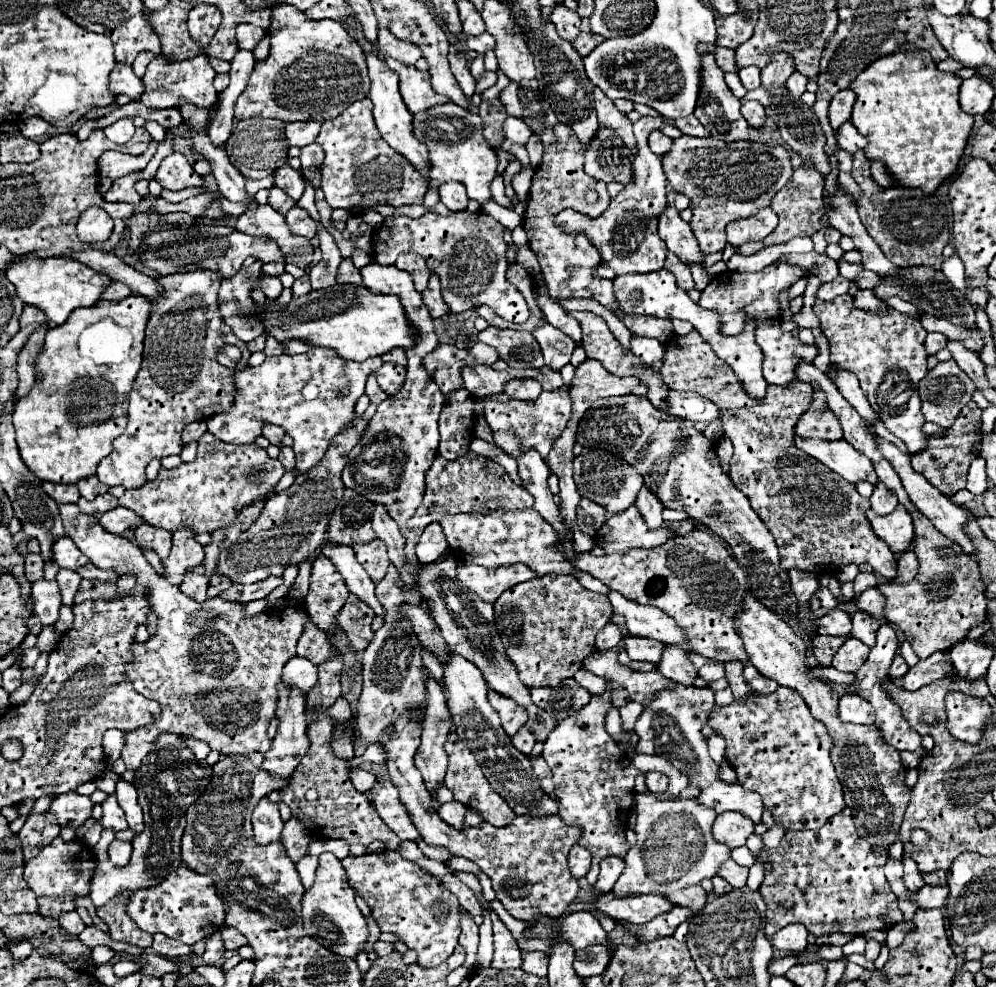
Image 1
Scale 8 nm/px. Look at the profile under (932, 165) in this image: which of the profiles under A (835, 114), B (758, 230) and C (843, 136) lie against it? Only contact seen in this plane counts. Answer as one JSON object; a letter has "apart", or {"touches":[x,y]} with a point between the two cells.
{"A":{"touches":[854,101]},"B":"apart","C":{"touches":[859,133]}}

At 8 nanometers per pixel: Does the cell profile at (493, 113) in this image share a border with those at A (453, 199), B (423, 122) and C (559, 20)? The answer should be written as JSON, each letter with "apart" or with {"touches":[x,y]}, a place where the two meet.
{"A":"apart","B":{"touches":[488,142]},"C":"apart"}

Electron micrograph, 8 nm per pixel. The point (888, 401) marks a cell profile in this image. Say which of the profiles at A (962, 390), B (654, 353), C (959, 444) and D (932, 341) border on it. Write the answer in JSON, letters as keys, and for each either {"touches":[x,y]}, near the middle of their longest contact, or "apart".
{"A":{"touches":[920,397]},"B":"apart","C":{"touches":[924,449]},"D":{"touches":[924,345]}}

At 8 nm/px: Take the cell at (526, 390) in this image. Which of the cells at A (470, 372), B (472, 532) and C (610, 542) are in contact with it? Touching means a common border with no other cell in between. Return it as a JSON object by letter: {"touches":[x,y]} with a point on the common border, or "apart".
{"A":{"touches":[506,382]},"B":"apart","C":"apart"}

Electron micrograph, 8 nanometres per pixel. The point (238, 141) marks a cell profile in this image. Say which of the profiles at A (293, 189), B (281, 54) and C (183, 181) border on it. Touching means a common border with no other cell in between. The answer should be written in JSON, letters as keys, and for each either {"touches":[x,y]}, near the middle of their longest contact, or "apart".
{"A":{"touches":[278,168]},"B":{"touches":[263,117]},"C":"apart"}

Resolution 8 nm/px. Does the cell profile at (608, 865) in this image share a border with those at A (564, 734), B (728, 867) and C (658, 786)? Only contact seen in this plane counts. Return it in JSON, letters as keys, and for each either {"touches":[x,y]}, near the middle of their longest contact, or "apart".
{"A":{"touches":[600,863]},"B":"apart","C":"apart"}

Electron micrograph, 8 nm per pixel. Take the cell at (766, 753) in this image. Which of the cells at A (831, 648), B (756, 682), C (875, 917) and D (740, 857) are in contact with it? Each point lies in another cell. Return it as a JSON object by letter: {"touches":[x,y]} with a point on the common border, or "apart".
{"A":"apart","B":{"touches":[765,694]},"C":{"touches":[821,826]},"D":"apart"}

